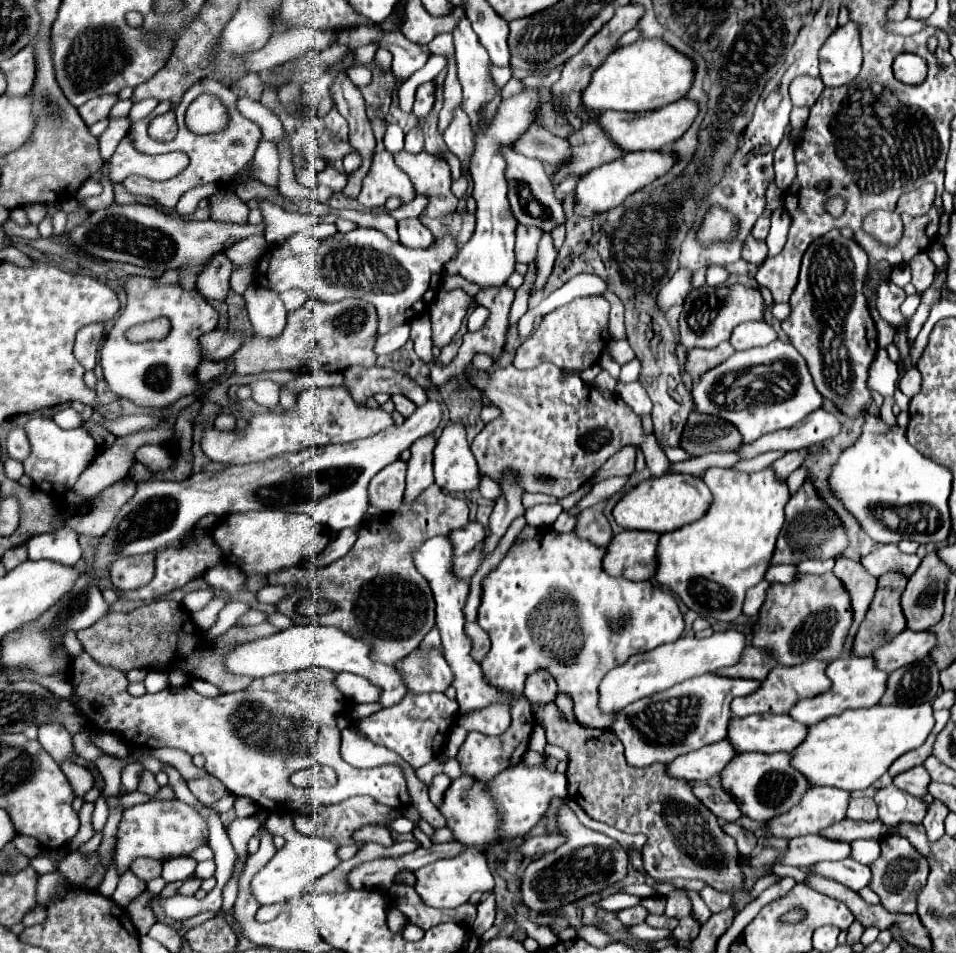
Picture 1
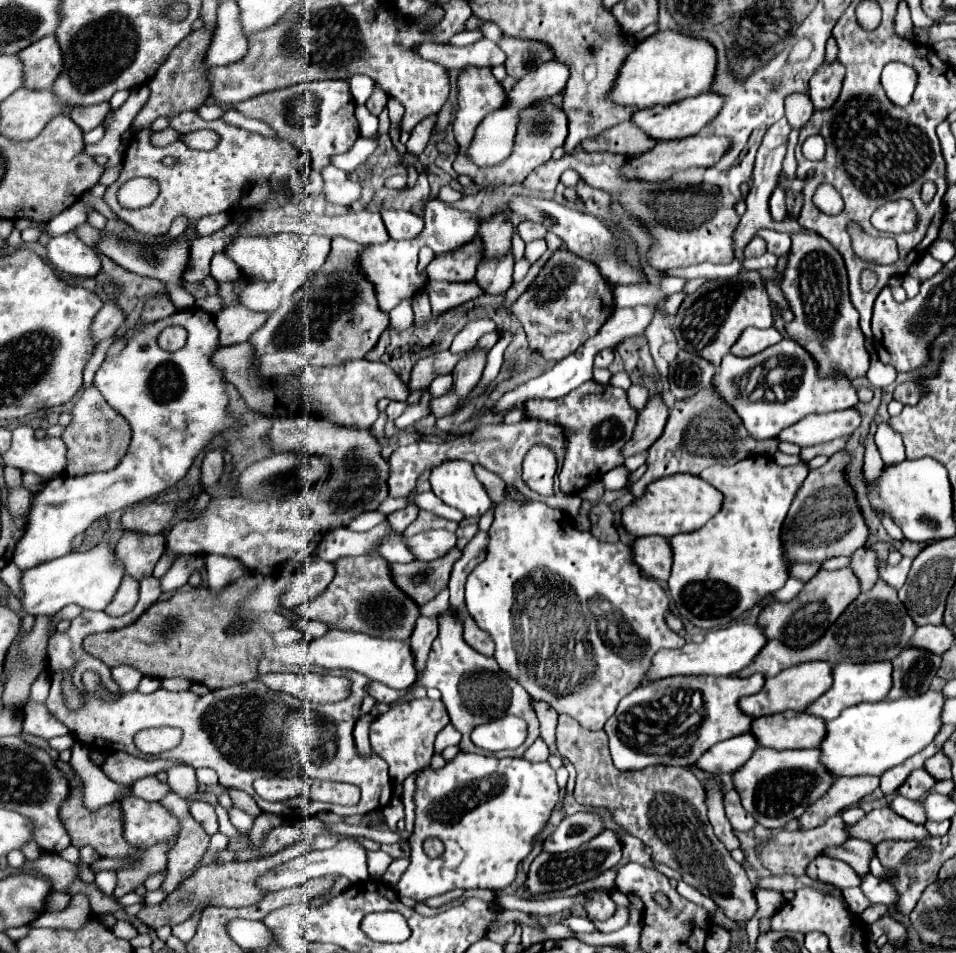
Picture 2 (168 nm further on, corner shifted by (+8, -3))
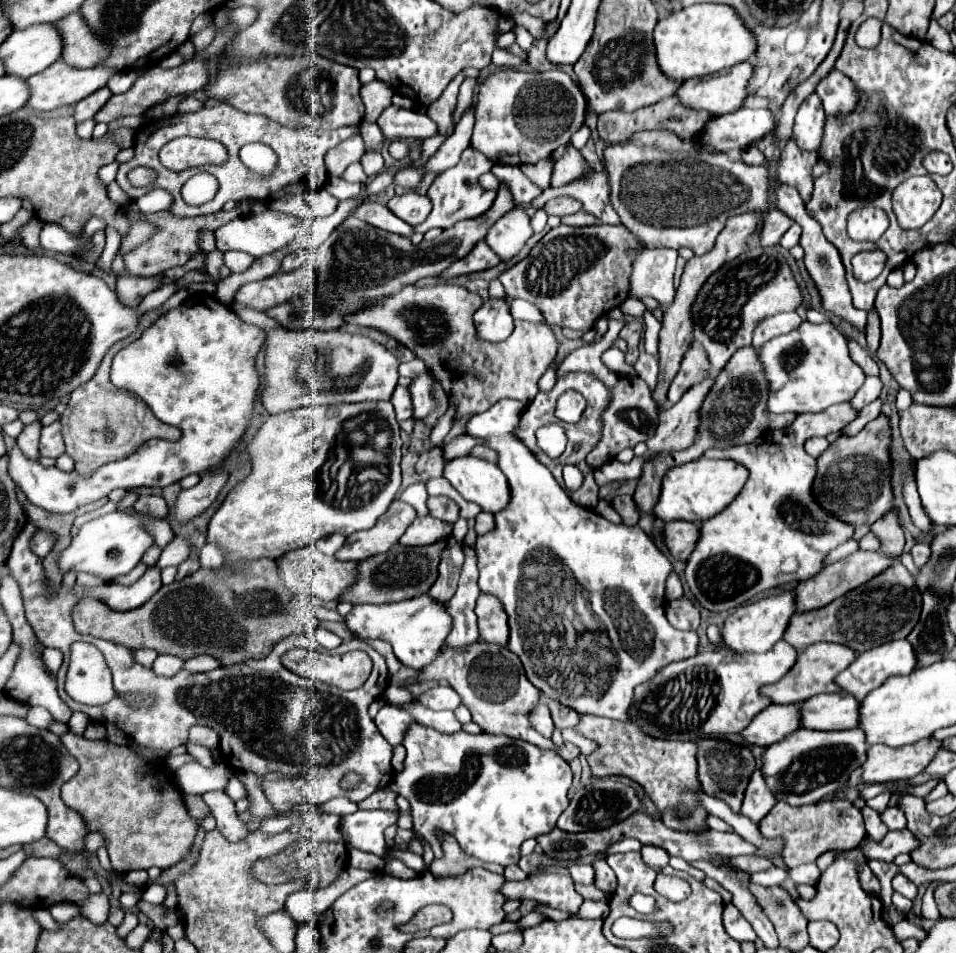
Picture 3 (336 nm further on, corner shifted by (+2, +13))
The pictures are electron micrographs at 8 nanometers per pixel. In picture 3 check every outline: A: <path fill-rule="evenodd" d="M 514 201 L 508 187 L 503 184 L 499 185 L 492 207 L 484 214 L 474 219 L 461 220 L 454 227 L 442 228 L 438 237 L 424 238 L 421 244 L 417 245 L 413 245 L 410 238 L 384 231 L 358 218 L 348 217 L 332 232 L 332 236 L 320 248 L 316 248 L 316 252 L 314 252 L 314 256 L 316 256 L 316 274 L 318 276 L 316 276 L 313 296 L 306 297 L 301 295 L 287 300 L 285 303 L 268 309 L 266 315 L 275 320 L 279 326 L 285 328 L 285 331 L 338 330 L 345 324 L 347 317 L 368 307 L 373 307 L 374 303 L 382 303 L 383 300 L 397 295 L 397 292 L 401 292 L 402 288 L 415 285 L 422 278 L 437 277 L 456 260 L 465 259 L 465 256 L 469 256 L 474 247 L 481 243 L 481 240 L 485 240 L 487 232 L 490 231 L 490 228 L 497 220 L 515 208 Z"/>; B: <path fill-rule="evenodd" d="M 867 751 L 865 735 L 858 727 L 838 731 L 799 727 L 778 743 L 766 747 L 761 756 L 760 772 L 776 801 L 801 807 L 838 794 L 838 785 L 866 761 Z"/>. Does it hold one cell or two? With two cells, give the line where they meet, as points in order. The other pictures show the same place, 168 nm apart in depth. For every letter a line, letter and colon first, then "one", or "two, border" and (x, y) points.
A: one
B: one

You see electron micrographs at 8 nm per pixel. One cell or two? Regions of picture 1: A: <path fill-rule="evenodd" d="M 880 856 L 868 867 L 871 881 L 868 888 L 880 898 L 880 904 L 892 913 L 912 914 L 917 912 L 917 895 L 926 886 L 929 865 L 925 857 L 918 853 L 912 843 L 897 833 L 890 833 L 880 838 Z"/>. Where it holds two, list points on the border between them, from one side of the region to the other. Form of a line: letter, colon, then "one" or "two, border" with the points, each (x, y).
A: one

